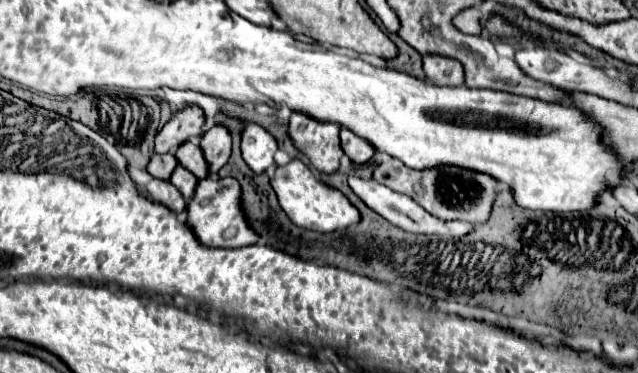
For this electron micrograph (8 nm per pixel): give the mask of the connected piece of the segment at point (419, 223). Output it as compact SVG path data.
M348 176L348 184L350 188L356 192L356 196L360 196L368 208L372 208L374 212L378 212L380 216L384 216L388 222L392 222L394 226L406 230L406 232L412 232L412 234L436 234L436 236L450 236L450 238L464 238L466 234L472 232L472 224L466 224L466 222L444 222L444 220L438 220L434 218L432 214L428 214L424 208L420 208L410 196L404 196L400 192L392 192L390 188L374 182L374 180L360 180L360 178L354 178L354 176Z

